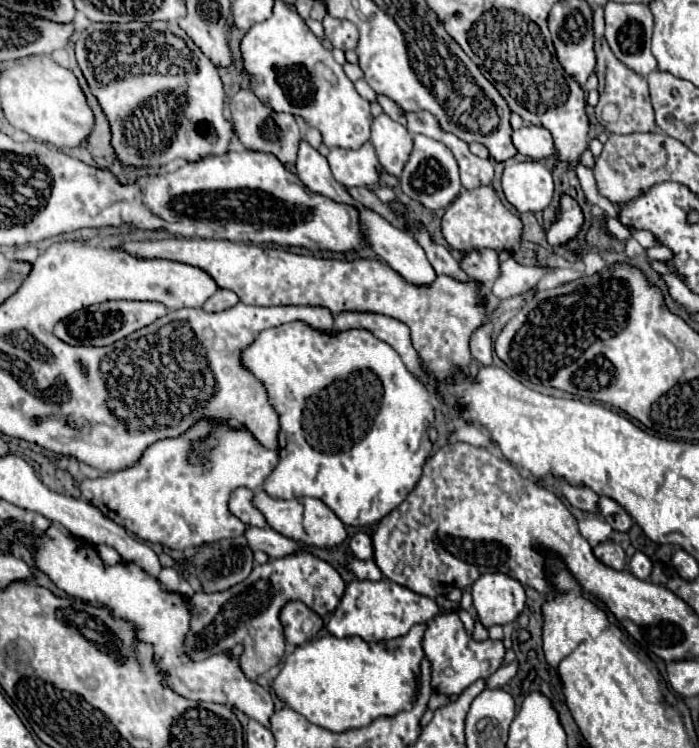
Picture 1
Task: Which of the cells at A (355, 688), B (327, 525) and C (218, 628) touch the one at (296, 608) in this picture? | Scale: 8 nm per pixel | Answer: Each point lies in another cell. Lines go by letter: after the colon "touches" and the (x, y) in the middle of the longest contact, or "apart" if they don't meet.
A: touches (305, 643)
B: apart
C: touches (284, 606)

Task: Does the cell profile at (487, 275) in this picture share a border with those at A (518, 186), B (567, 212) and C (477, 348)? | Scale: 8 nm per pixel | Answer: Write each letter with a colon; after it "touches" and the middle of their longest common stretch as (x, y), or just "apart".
A: apart
B: apart
C: apart

